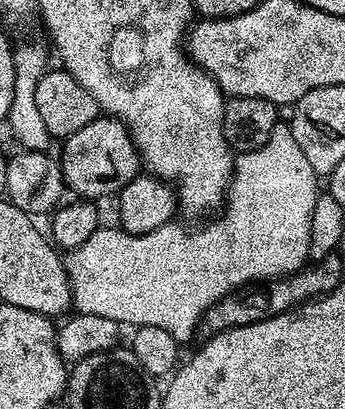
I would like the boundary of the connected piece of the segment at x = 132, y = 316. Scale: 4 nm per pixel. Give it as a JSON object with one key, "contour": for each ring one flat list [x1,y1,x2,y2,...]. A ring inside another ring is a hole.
{"contour":[[279,123,273,134,269,134,265,146,240,152,234,157,225,203,218,215,211,218,216,220,208,219,203,222,208,224,200,228,186,228,180,222,172,222,157,226,157,230,149,230,149,234,129,234,118,226,100,226,86,242,81,242,81,246,70,249,65,263,74,311,113,318,113,322,121,326,157,326,169,330,175,340,186,342,191,335,196,335,205,310,221,298,248,286,278,280,280,276,292,276,308,263,310,223,317,195,315,180,317,174,313,166,309,166,301,146,297,146,290,123]]}

